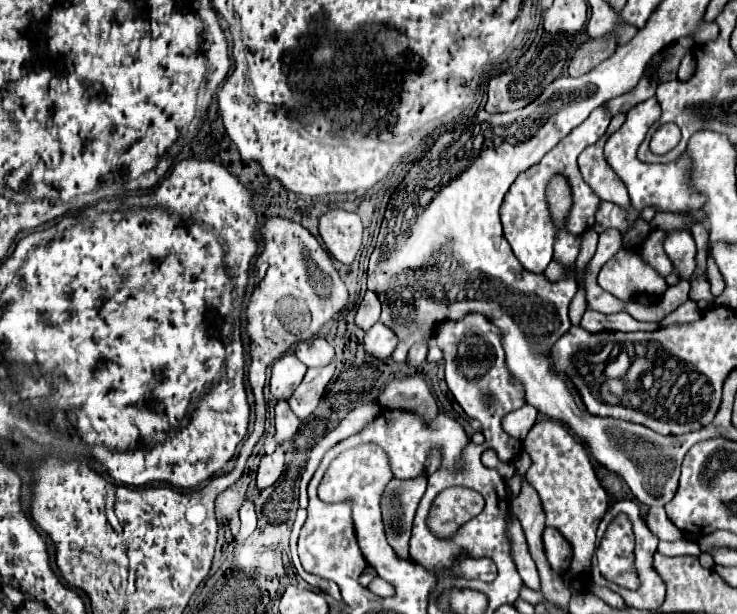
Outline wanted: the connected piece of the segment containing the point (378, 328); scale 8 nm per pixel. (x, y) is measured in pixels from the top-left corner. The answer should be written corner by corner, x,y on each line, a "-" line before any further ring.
376,323
366,335
364,335
364,351
366,355
374,357
374,359
386,359
392,355
392,351
396,349
398,345
398,339
396,335
392,335
392,331
382,325
382,323

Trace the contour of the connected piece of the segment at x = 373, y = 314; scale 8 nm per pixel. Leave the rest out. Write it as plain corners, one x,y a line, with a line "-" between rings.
368,291
358,307
358,313
354,317
354,323
362,329
368,331
376,321
380,319
380,301
376,299
376,295
372,291

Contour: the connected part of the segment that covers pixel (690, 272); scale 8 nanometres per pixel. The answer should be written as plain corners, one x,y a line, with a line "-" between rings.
670,231
664,241
666,255
676,267
676,273
684,281
692,281
696,277
696,241
690,231

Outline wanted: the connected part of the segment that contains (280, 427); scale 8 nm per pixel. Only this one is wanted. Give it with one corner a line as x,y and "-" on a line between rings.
278,401
274,407
274,427
276,427
276,441
278,443
286,443
290,441
298,427
300,427
300,419
292,413
288,401

